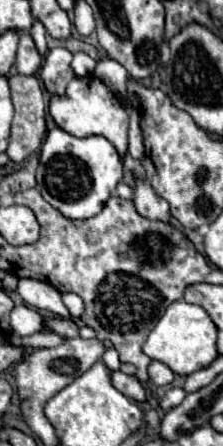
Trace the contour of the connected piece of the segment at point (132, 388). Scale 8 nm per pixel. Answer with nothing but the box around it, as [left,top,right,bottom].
[110,372,148,402]

